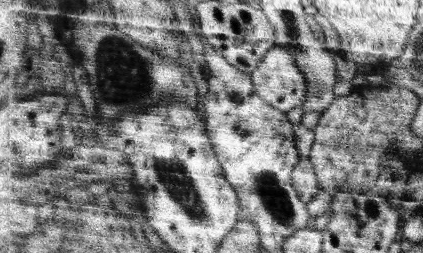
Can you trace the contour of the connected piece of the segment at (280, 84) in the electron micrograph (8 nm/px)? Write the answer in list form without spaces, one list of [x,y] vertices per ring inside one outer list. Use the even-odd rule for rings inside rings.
[[[273,49],[251,74],[256,93],[281,111],[293,111],[306,103],[309,95],[307,75],[298,66],[298,56],[283,49]]]

